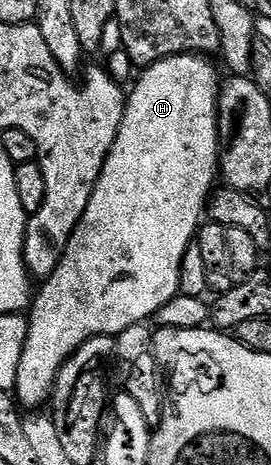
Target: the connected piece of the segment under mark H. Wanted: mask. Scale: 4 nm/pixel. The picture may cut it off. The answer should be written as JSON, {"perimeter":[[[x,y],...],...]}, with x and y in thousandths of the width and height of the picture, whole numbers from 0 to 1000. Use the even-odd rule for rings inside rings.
{"perimeter":[[[742,116],[694,120],[638,120],[605,125],[590,133],[554,140],[520,157],[509,183],[476,191],[465,209],[465,234],[458,237],[458,262],[443,262],[443,280],[428,288],[428,305],[384,348],[384,366],[354,391],[354,409],[339,409],[339,434],[325,434],[325,452],[310,452],[310,469],[280,486],[266,512],[251,512],[244,542],[221,555],[207,581],[192,581],[185,594],[151,604],[155,622],[129,626],[118,652],[103,665],[103,735],[89,735],[89,763],[74,768],[74,796],[59,802],[59,860],[85,880],[140,882],[155,867],[181,862],[199,849],[199,824],[214,819],[221,796],[258,776],[258,763],[310,735],[325,735],[358,723],[432,725],[472,701],[542,695],[557,684],[579,682],[583,669],[635,643],[661,634],[664,581],[672,557],[686,544],[686,531],[720,523],[731,492],[753,473],[775,424],[793,411],[797,394],[812,378],[812,295],[804,288],[804,211],[812,204],[812,170],[790,148],[786,127]]]}

